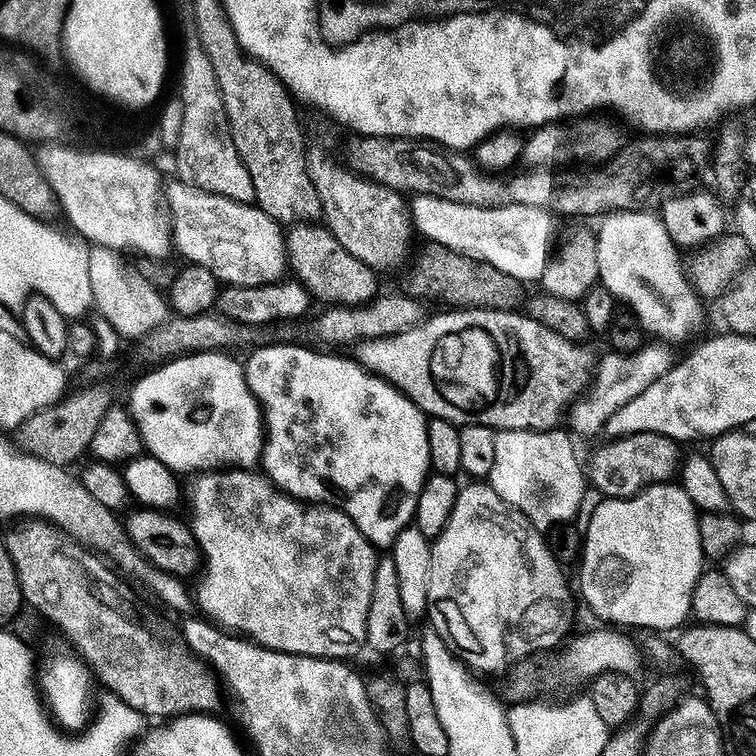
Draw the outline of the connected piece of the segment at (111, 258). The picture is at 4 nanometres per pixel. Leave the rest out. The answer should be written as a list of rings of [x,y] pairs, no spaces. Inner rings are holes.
[[[92,246],[88,248],[90,289],[93,290],[93,305],[99,319],[113,324],[121,338],[142,338],[170,315],[170,304],[165,293],[155,288],[136,269],[131,259],[123,260],[115,248]]]

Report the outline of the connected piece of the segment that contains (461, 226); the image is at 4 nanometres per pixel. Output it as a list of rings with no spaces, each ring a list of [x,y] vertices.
[[[413,195],[410,200],[410,215],[412,227],[417,233],[424,235],[425,241],[441,243],[458,254],[468,255],[470,258],[484,260],[490,266],[496,267],[502,274],[509,275],[521,282],[539,281],[541,274],[546,270],[548,257],[554,251],[552,239],[556,236],[557,217],[546,208],[536,206],[522,206],[511,204],[510,206],[498,206],[497,208],[479,208],[469,204],[455,204],[442,198],[433,196]]]

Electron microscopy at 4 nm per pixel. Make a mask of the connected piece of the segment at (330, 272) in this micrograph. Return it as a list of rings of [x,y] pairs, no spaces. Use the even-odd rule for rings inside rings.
[[[296,222],[292,229],[287,229],[284,237],[284,248],[288,252],[288,268],[317,301],[324,306],[351,306],[366,304],[375,300],[377,273],[366,266],[323,223]],[[317,223],[317,224],[316,224]],[[293,271],[293,272],[292,272]]]

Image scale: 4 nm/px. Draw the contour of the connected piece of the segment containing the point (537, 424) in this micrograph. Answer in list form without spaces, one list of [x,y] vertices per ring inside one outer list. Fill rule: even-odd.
[[[453,307],[444,311],[446,312],[440,312],[437,316],[429,315],[413,328],[407,328],[393,336],[361,340],[354,348],[356,363],[361,364],[367,372],[381,376],[383,380],[393,384],[403,396],[409,396],[421,408],[424,400],[420,394],[420,384],[424,382],[428,344],[436,336],[442,336],[448,330],[466,328],[470,324],[482,324],[500,342],[504,342],[506,332],[516,332],[516,336],[520,336],[522,348],[516,342],[516,352],[510,360],[516,362],[518,366],[530,364],[536,376],[534,376],[534,386],[526,388],[526,392],[522,394],[522,416],[508,416],[506,431],[559,429],[562,424],[560,419],[563,421],[571,406],[585,395],[593,379],[594,356],[592,358],[592,352],[587,348],[589,345],[562,338],[562,334],[554,334],[550,326],[542,326],[542,322],[520,310]]]

